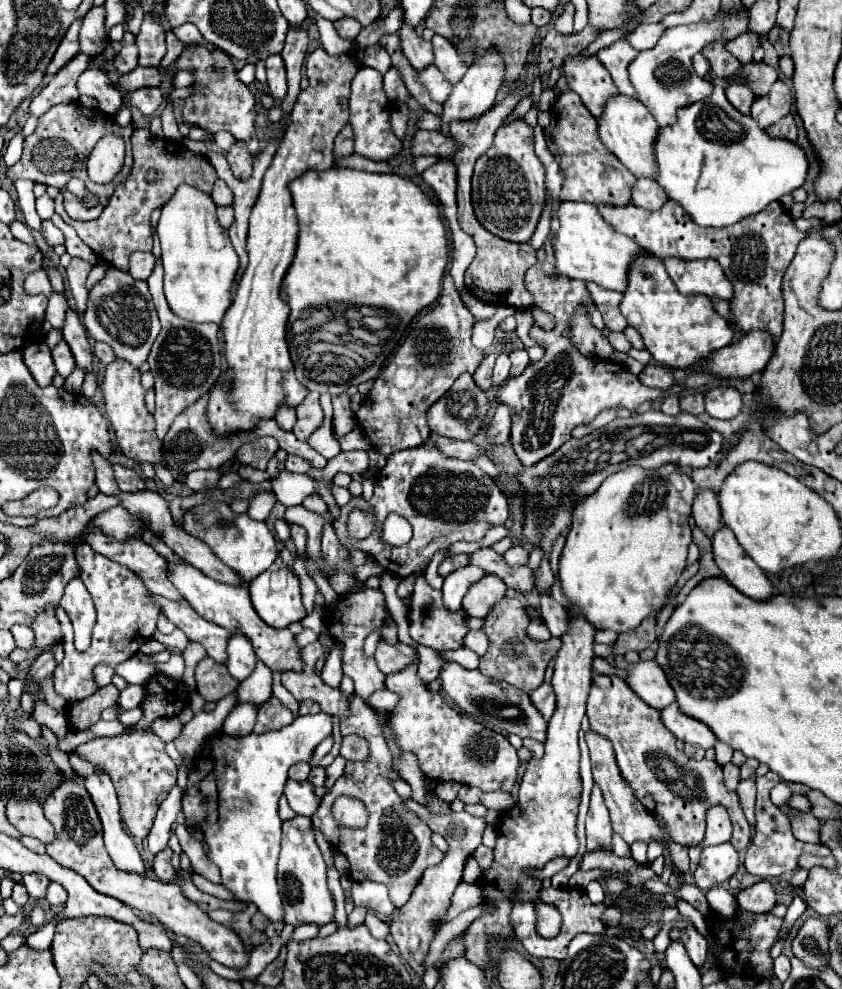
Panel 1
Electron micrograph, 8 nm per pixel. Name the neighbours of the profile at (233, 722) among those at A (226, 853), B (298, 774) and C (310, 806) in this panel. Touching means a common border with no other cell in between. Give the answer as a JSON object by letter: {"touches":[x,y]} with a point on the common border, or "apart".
{"A":{"touches":[237,735]},"B":"apart","C":"apart"}

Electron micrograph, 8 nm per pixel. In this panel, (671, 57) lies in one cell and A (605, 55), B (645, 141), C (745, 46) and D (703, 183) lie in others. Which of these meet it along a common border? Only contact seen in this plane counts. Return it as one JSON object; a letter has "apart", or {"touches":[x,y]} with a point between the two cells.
{"A":{"touches":[629,76]},"B":{"touches":[650,112]},"C":{"touches":[738,36]},"D":{"touches":[687,106]}}

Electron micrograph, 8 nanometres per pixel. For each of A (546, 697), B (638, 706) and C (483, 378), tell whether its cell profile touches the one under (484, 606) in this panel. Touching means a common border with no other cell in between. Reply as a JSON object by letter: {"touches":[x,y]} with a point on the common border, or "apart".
{"A":"apart","B":"apart","C":"apart"}

